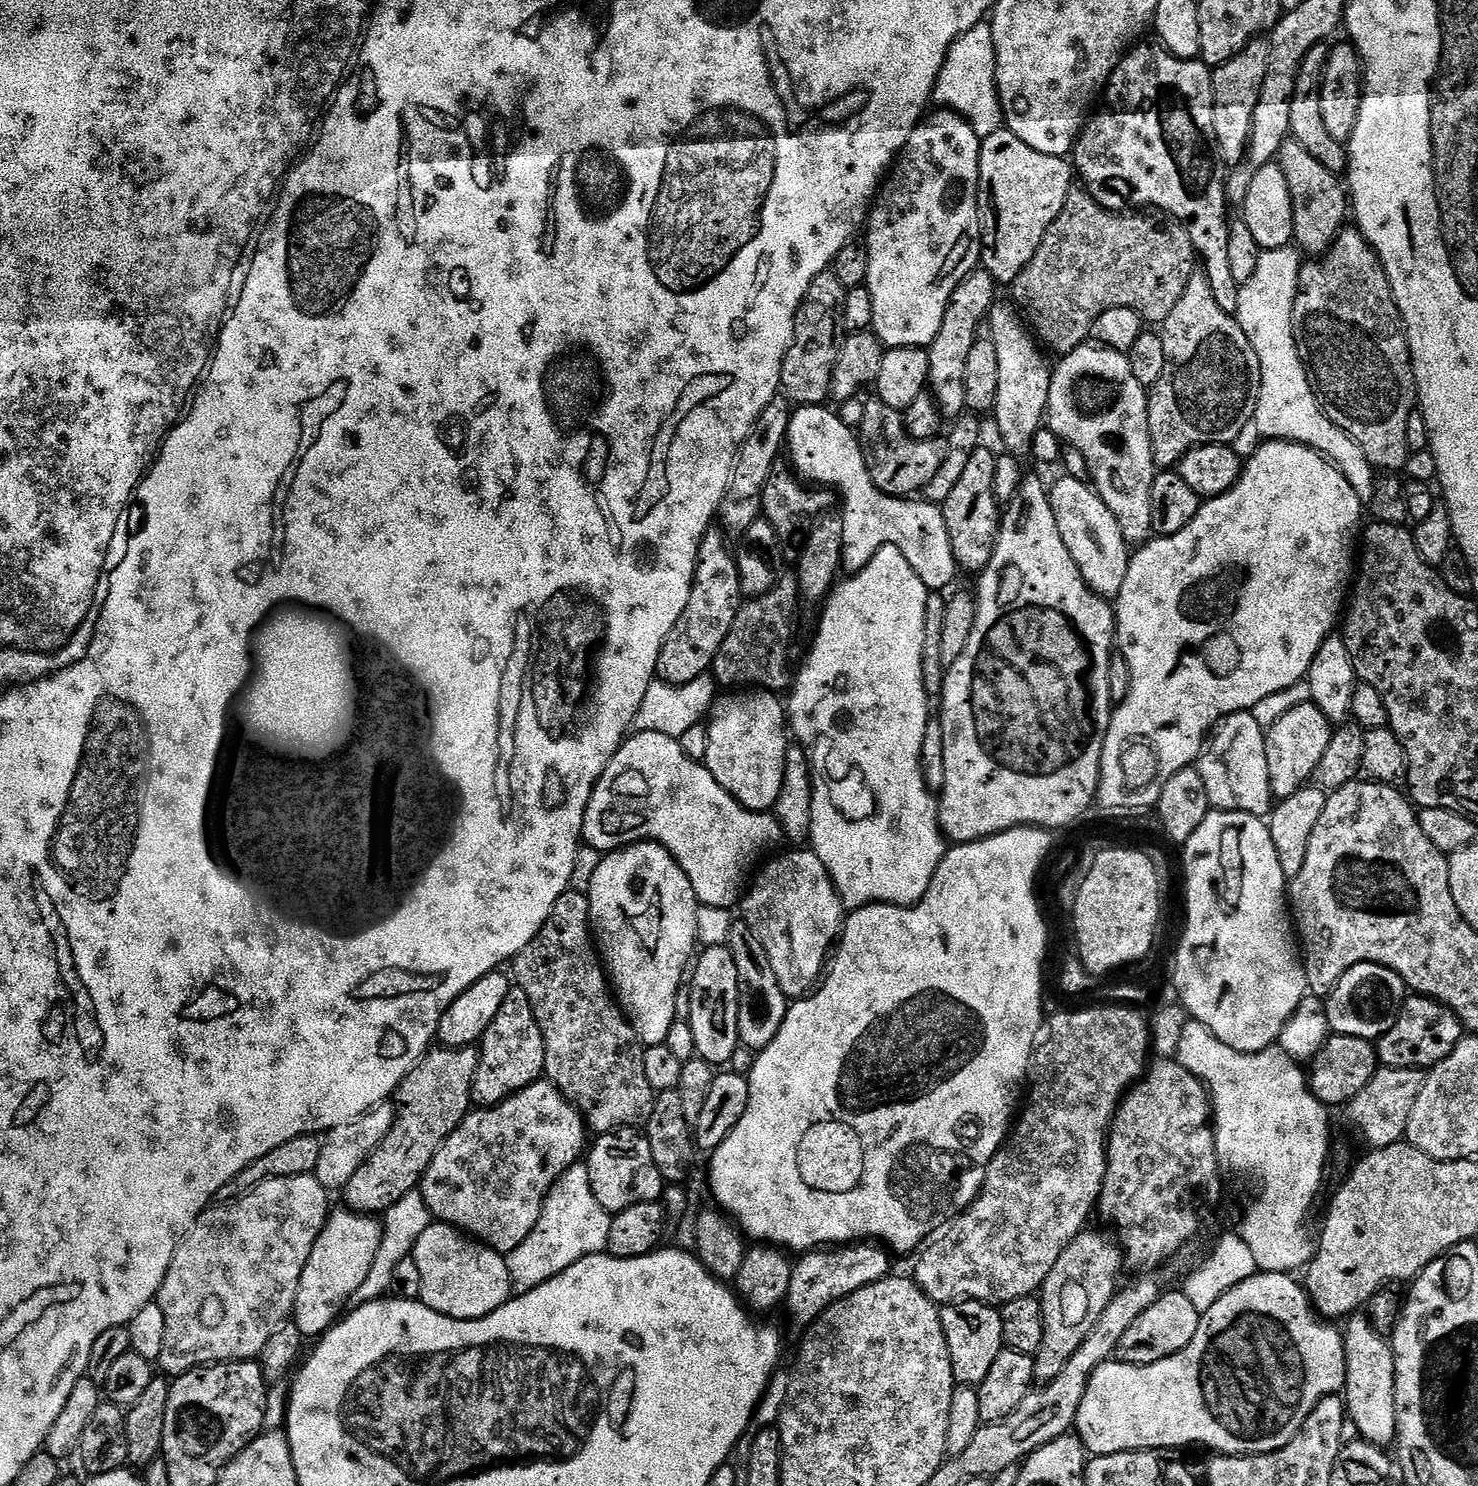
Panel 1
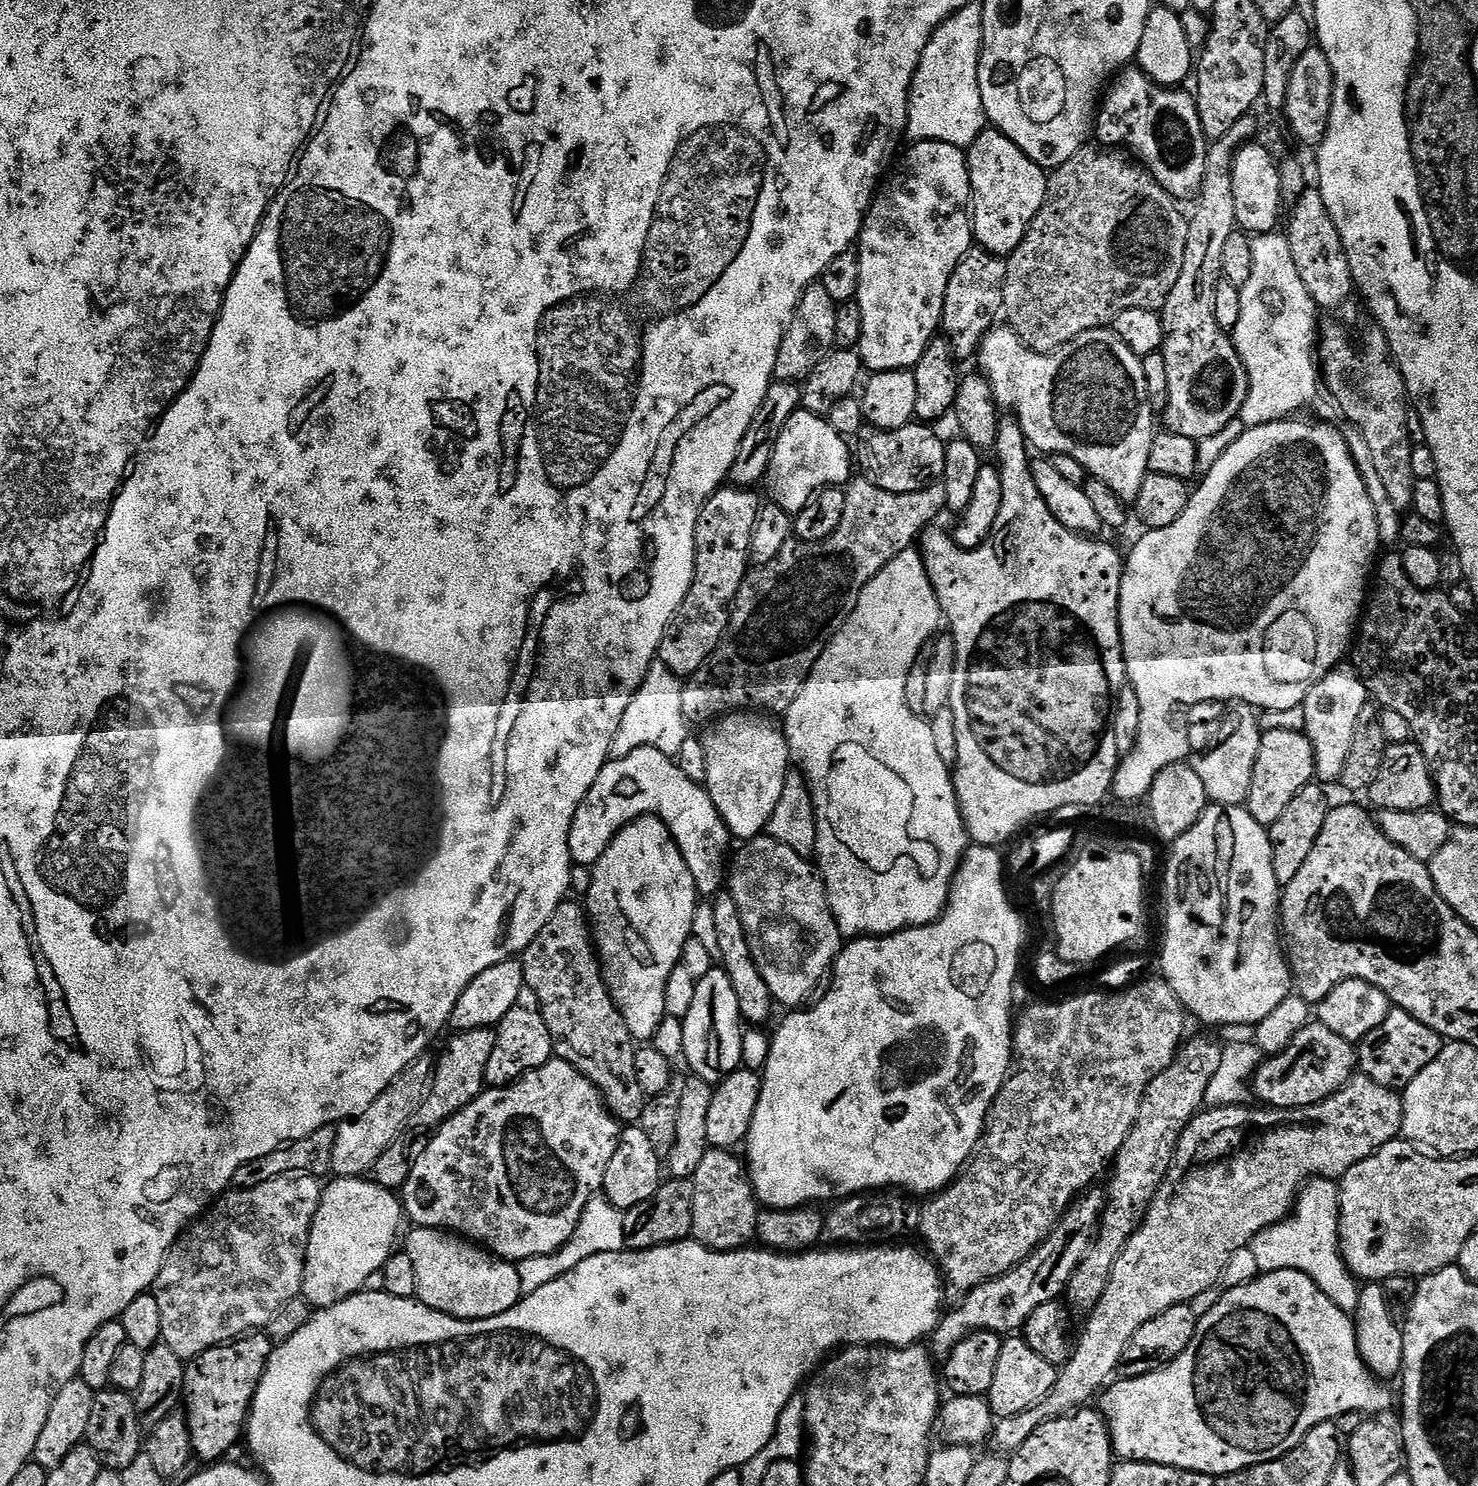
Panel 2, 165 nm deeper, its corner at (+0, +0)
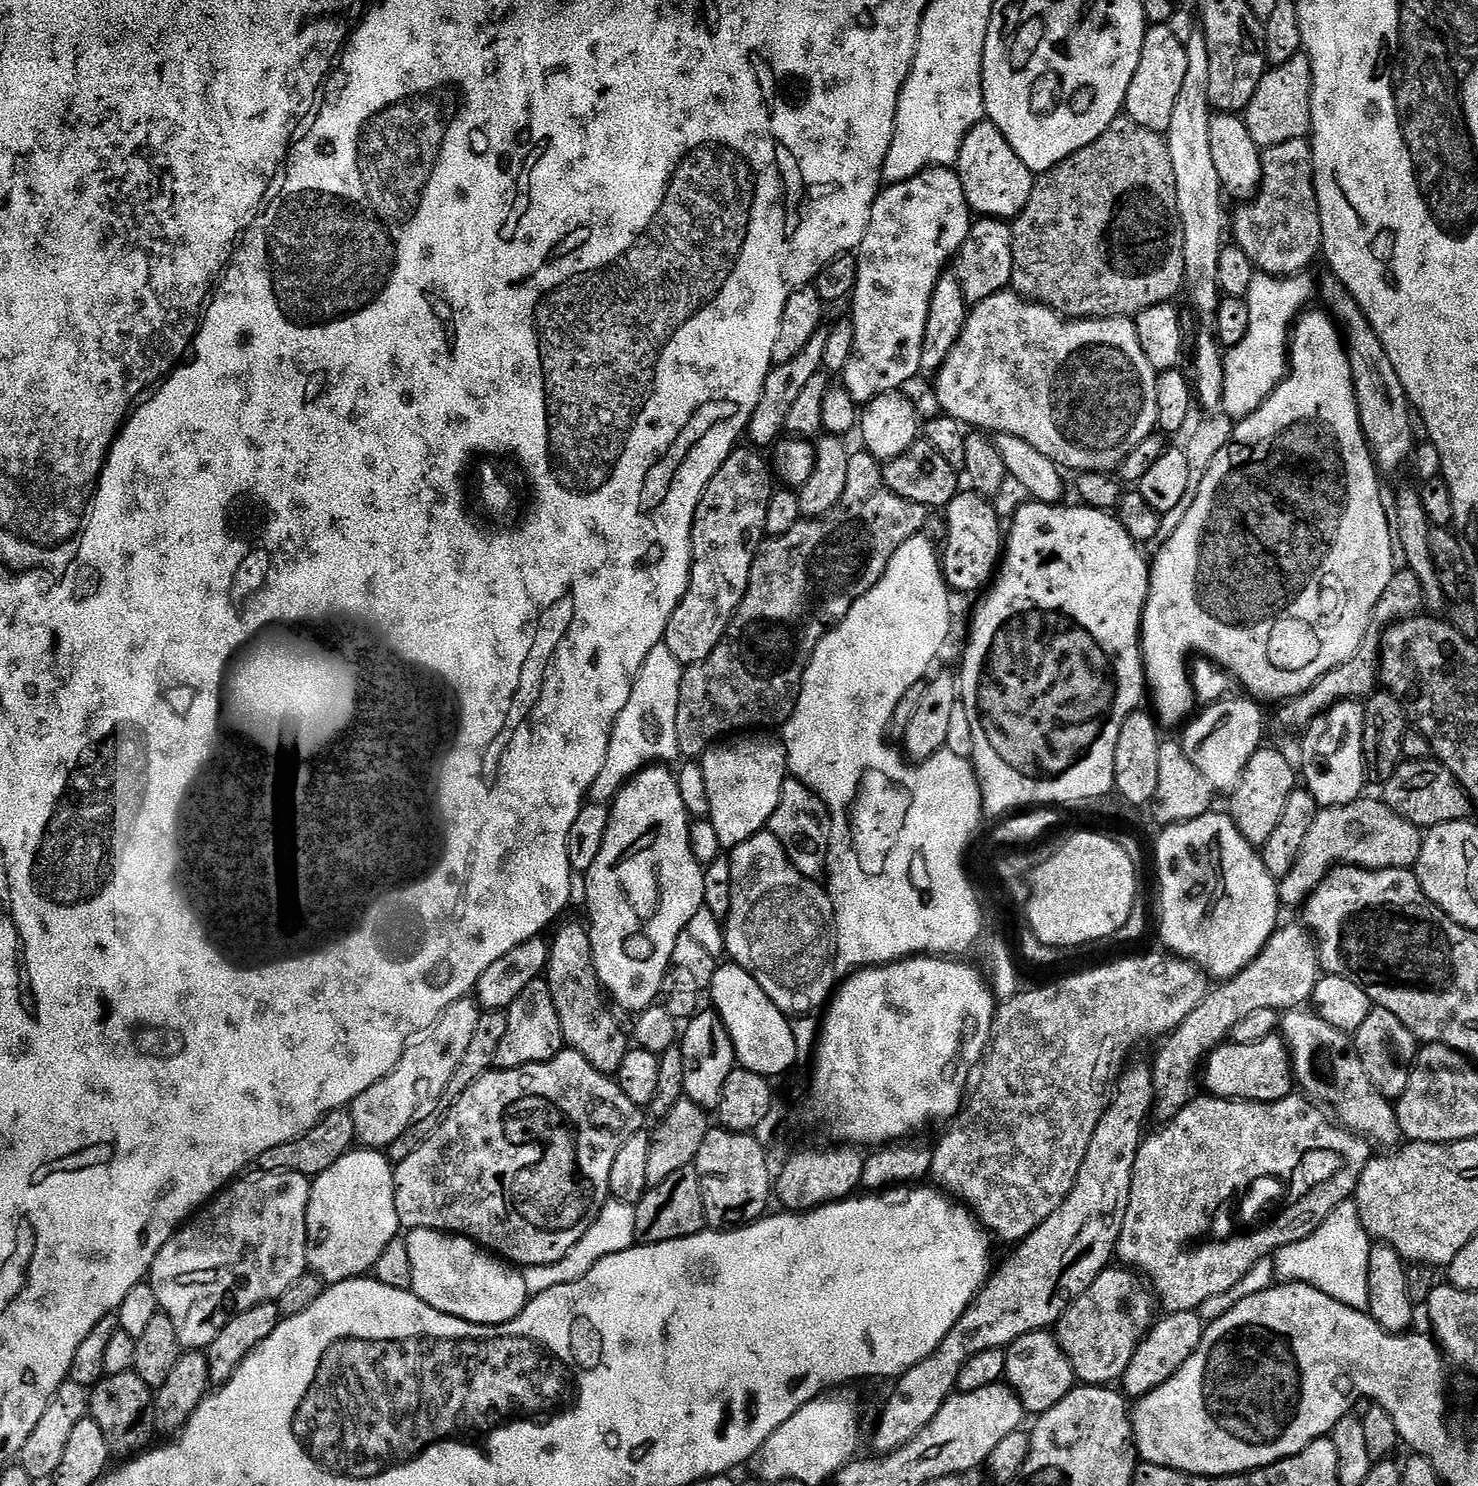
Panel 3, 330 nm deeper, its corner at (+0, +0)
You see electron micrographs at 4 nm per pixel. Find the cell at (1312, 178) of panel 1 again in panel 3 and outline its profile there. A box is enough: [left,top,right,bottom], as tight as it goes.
[1318,274,1414,473]

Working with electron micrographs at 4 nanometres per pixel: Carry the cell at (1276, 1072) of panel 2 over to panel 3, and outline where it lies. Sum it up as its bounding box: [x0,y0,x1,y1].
[1202,1035,1293,1104]

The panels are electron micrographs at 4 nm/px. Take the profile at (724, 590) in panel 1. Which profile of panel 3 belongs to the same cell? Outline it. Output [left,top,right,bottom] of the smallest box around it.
[663,446,774,665]

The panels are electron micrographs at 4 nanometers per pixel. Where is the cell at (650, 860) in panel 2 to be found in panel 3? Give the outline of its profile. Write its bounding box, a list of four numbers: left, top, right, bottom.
[584,766,704,1014]

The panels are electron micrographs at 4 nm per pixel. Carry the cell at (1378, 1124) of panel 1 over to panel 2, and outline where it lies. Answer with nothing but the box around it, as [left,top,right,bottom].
[990,1074,1403,1454]

